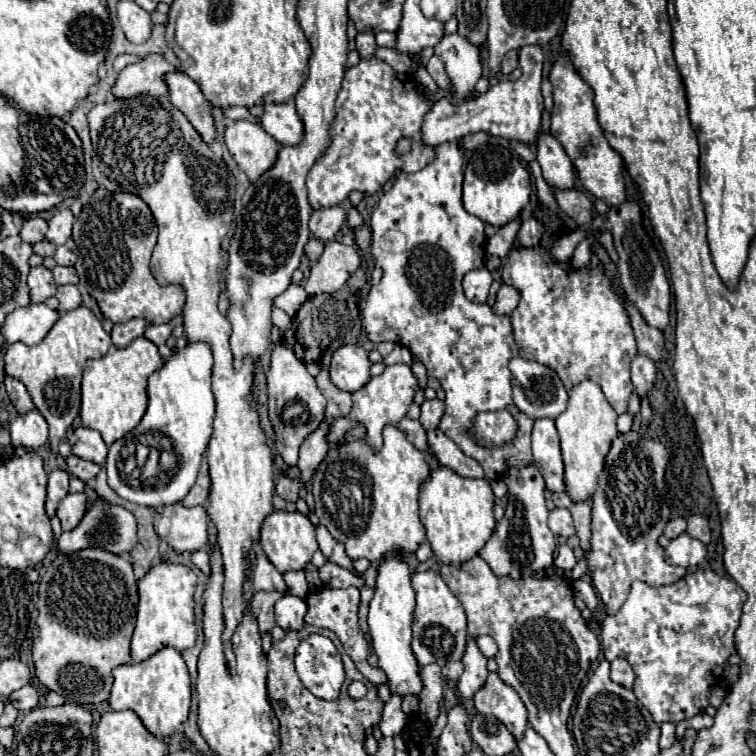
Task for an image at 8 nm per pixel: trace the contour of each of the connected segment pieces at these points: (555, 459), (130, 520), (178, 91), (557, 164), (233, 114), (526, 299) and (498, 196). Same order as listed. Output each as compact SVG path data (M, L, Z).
M537 419L533 425L533 461L539 473L545 479L545 487L551 493L565 493L565 477L563 477L563 461L559 451L559 435L553 419Z
M93 497L91 509L85 513L81 523L73 531L67 531L57 539L57 547L61 553L73 553L73 551L81 551L87 547L103 547L109 553L121 555L121 553L131 551L133 545L135 545L135 517L133 517L133 513L129 513L127 509L123 509L119 505L109 505L99 497Z
M181 71L169 73L165 79L171 103L189 119L189 123L203 137L205 143L215 141L215 121L211 115L211 105L203 97L199 85Z
M547 131L537 135L537 161L543 169L543 177L547 185L559 189L571 189L575 183L573 165L563 151L561 143Z
M240 106L229 107L223 110L223 113L225 116L233 120L247 119L253 123L260 122L260 117L253 117L253 115L251 115L251 113L249 113L249 110L245 107Z
M543 235L543 241L533 251L517 247L509 253L503 265L503 281L517 287L521 301L511 313L513 337L519 355L551 367L567 387L567 391L585 377L599 383L607 401L617 413L627 409L627 399L633 389L629 379L629 361L637 353L633 329L621 301L611 291L603 269L573 271L567 265L551 265L545 249L547 241L557 235Z
M483 145L469 157L463 181L463 207L485 223L495 227L515 219L521 209L529 203L531 175L519 163L519 159L501 145Z

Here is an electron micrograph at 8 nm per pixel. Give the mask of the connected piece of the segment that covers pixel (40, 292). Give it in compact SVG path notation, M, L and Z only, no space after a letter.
M45 265L31 267L29 271L29 289L31 289L31 303L41 303L47 297L55 295L55 281L53 281L53 271L47 269Z

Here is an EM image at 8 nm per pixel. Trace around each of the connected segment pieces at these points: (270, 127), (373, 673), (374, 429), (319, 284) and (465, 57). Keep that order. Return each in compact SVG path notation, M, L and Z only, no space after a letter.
M269 103L261 115L261 127L279 145L297 145L303 135L303 123L291 103Z
M321 587L317 591L313 591L311 595L305 597L307 601L307 615L305 615L305 623L315 625L315 627L325 627L329 631L333 631L339 641L343 643L347 655L353 659L355 667L359 669L359 673L363 673L365 679L369 679L373 685L383 685L387 683L387 677L383 673L383 669L373 667L367 657L369 657L369 643L359 627L359 589L357 587L349 587L349 589L333 589L333 587Z
M397 363L397 365L385 367L385 371L379 377L371 377L365 387L361 387L359 391L353 393L351 413L347 417L343 417L343 419L331 421L331 433L327 435L327 441L337 443L349 427L353 427L355 423L363 423L365 429L367 429L369 445L373 447L373 451L379 451L381 443L383 443L383 437L381 437L383 427L389 425L389 423L397 425L405 417L409 405L413 403L413 397L415 397L417 389L421 389L421 387L419 387L419 381L417 381L417 377L415 377L415 373L411 371L409 365Z
M327 241L323 255L309 273L305 291L311 297L321 293L333 293L345 285L345 281L359 265L361 259L355 247L347 247L337 241Z
M449 33L435 45L435 53L445 61L447 75L455 89L453 95L459 99L469 97L481 77L481 49L465 41L459 33Z

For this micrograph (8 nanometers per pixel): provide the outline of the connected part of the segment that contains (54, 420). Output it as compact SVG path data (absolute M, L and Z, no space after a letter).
M81 305L81 307L77 307L73 311L67 311L65 315L61 315L59 321L53 325L53 329L45 335L45 339L39 345L31 347L31 345L25 345L25 343L13 343L13 345L7 347L5 357L3 357L5 359L5 373L11 375L11 377L15 377L15 379L19 379L27 387L27 391L29 391L35 407L47 419L47 423L49 423L49 443L51 443L51 451L53 453L57 453L59 441L65 437L65 433L71 427L73 419L79 415L79 407L81 407L81 389L79 389L79 383L81 383L81 369L83 369L85 361L87 359L101 359L103 355L107 355L111 343L113 343L111 335L103 329L103 325L95 317L95 313L89 307Z

